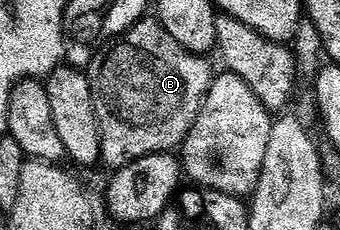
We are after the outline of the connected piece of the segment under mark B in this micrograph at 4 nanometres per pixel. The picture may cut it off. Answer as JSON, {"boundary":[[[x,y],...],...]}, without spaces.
{"boundary":[[[149,20],[137,21],[125,33],[106,42],[87,68],[95,115],[101,128],[101,159],[113,171],[152,153],[176,150],[191,131],[203,107],[205,96],[213,86],[215,69],[209,66],[210,58],[179,47],[179,43],[175,43],[175,39],[167,35],[160,20]]]}

